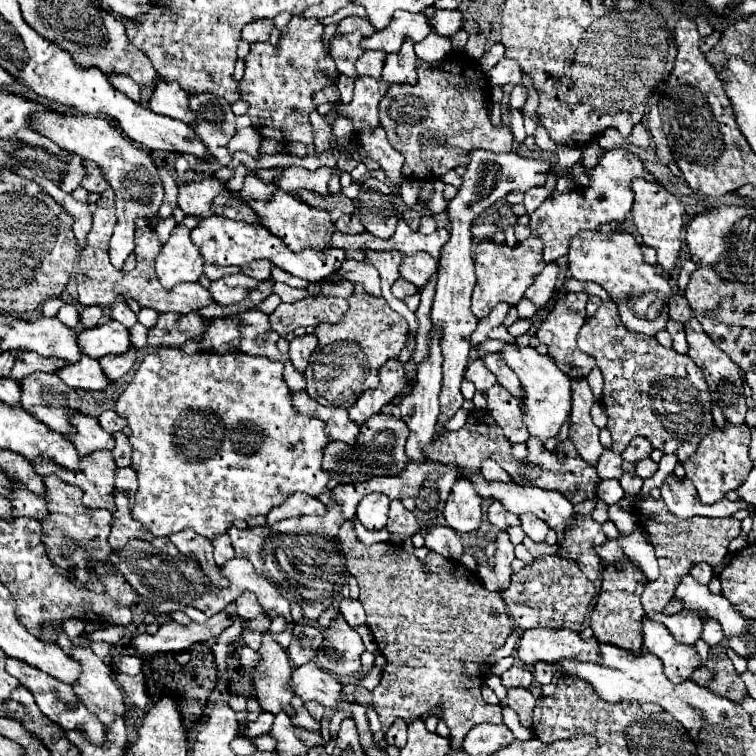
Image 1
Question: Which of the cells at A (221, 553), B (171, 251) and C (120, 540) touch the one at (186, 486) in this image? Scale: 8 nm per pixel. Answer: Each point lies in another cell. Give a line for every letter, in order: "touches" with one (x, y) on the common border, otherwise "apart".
A: touches (219, 535)
B: apart
C: touches (139, 521)

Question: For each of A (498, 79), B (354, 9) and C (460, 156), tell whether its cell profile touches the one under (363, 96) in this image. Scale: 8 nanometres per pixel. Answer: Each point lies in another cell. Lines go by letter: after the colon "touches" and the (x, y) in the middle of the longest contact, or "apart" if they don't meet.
A: apart
B: apart
C: touches (379, 106)

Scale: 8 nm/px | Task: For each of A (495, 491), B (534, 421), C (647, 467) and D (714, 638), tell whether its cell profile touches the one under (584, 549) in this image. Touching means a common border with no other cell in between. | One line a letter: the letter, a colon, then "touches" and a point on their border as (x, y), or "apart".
A: touches (571, 525)
B: apart
C: apart
D: apart

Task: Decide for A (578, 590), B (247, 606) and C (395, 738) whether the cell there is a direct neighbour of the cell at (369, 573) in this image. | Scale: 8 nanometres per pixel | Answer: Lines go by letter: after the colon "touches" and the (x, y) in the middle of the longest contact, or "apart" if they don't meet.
A: touches (506, 607)
B: apart
C: touches (394, 720)

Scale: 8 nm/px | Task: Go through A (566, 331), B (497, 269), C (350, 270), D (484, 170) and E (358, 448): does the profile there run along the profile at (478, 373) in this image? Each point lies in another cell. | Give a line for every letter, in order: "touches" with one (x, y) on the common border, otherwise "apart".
A: apart
B: apart
C: apart
D: touches (465, 367)
E: apart

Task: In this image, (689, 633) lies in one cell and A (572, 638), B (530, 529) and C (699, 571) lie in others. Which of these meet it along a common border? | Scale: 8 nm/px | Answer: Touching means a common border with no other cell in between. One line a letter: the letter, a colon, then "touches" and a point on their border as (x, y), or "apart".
A: apart
B: apart
C: apart

